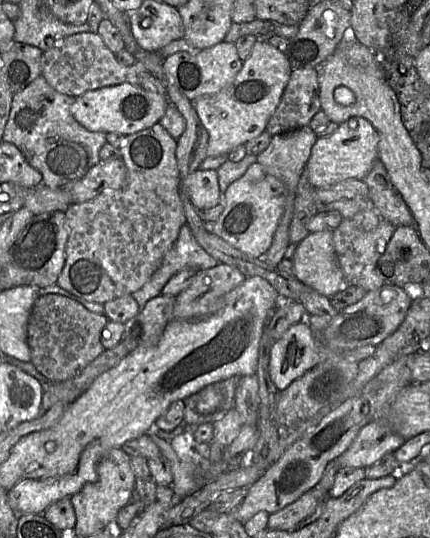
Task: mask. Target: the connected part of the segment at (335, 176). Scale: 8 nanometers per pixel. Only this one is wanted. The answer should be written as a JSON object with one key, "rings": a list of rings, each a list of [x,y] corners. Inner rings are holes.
{"rings":[[[354,117],[341,123],[337,130],[328,136],[317,137],[312,147],[311,155],[305,165],[304,171],[313,187],[324,188],[347,179],[363,180],[370,172],[374,163],[379,159],[378,154],[379,135],[374,126],[365,118]]]}

